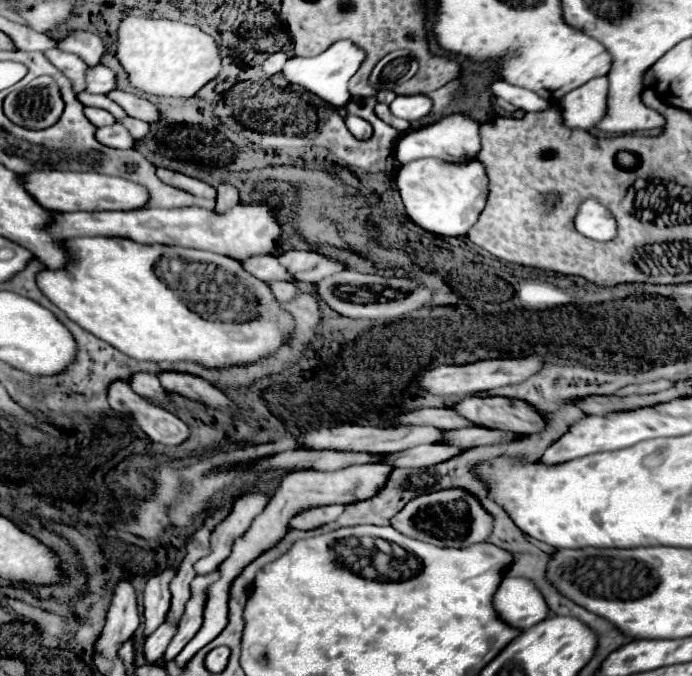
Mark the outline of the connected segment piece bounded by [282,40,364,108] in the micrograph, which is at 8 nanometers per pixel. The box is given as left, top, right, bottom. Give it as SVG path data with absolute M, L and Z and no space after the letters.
M340 40L336 44L332 44L324 54L314 56L314 58L300 58L300 56L292 56L284 62L282 66L282 76L290 82L290 84L298 84L302 88L306 88L308 92L316 94L318 98L322 98L324 102L340 108L346 106L348 100L352 98L348 94L348 80L350 76L358 70L360 62L364 60L364 52L360 48L356 48L356 44L350 44L348 40Z

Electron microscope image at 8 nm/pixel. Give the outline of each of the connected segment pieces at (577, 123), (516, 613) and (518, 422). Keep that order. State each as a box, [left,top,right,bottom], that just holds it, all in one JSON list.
[[558,78,608,130],[492,578,548,630],[452,396,544,432]]

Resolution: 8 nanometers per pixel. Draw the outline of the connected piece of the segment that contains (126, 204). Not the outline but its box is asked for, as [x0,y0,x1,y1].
[20,170,148,212]

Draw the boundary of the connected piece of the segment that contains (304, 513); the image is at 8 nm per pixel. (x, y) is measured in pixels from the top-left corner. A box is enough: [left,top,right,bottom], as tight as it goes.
[290,506,344,530]

